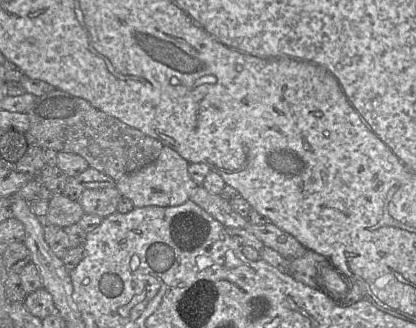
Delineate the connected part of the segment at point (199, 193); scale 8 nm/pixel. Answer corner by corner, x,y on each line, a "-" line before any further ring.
200,185
191,192
190,200
203,208
225,227
248,229
249,221
235,212
229,202
220,194
212,194

